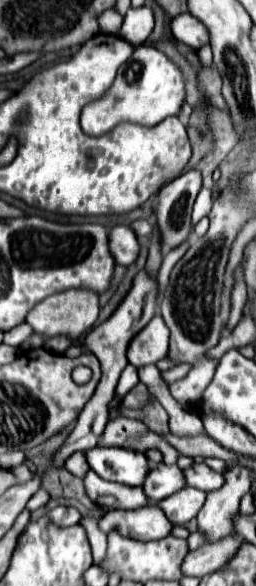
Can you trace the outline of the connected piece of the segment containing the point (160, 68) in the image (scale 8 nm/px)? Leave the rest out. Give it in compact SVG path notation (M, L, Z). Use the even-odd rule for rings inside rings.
M138 46L132 58L122 64L122 116L106 116L104 134L122 122L156 126L164 118L178 114L182 102L184 102L184 80L176 64L172 64L158 48Z

